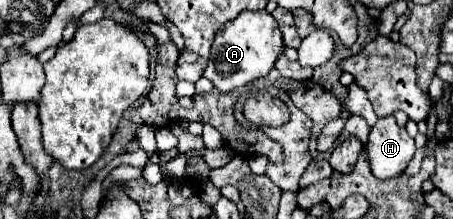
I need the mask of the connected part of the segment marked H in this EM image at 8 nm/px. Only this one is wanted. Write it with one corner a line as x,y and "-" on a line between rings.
387,116
371,128
367,154
375,178
389,180
403,174
415,154
415,142
405,128
397,126
393,116

